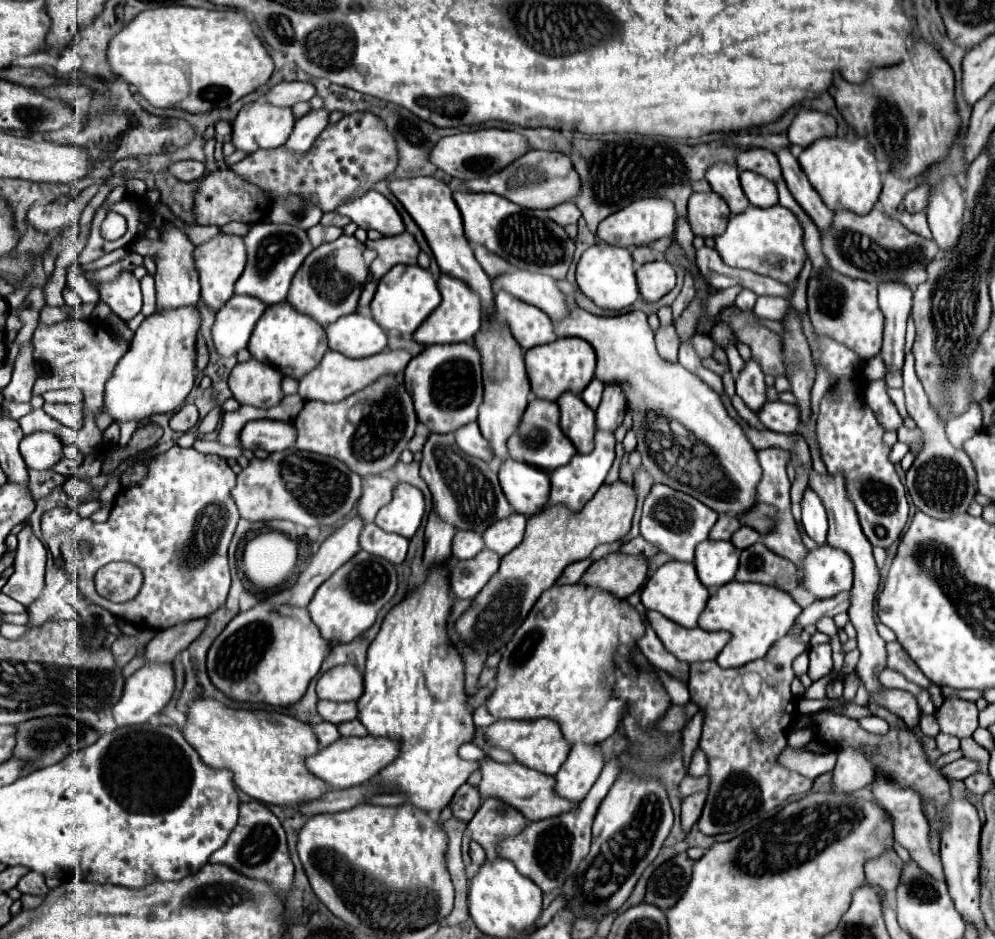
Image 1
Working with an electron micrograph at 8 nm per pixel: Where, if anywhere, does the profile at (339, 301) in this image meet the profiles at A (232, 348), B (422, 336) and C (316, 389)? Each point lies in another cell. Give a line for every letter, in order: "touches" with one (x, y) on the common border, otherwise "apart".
A: apart
B: apart
C: apart

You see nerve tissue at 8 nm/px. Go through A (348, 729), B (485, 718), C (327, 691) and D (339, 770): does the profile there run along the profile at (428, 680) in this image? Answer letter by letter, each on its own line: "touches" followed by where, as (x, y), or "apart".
A: touches (362, 725)
B: touches (473, 718)
C: touches (363, 686)
D: touches (395, 757)

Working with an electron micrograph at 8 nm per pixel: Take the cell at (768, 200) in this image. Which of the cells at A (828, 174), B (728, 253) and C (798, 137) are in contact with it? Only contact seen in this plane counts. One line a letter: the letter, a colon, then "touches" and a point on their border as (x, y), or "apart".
A: apart
B: touches (763, 207)
C: apart

